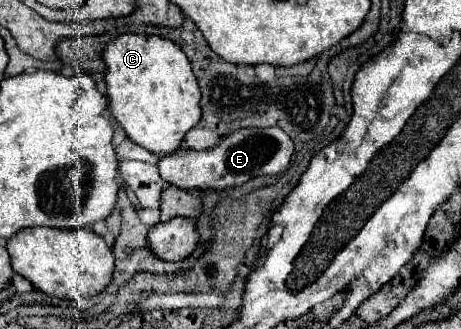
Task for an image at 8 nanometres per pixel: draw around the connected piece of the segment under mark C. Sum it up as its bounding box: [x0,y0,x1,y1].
[104,34,202,156]

